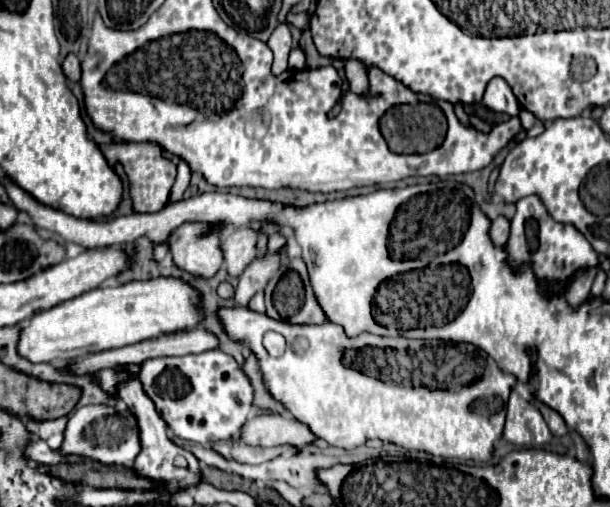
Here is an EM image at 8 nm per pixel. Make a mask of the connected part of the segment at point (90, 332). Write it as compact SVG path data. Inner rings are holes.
M153 278L89 290L77 298L61 302L49 310L35 312L19 330L17 350L29 362L63 364L91 352L121 348L141 340L155 338L163 332L195 328L201 320L197 312L199 294L177 278Z

